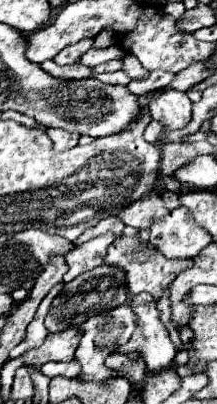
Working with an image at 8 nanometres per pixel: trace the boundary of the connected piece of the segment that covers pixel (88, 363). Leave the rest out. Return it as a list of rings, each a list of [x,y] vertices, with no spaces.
[[[129,296],[129,300],[127,300],[125,306],[115,308],[113,312],[105,312],[105,314],[93,316],[93,318],[89,318],[89,320],[83,324],[85,334],[83,334],[81,344],[79,344],[77,352],[75,352],[75,358],[77,358],[79,364],[81,364],[81,372],[79,372],[81,380],[85,380],[85,382],[103,382],[105,378],[112,376],[112,373],[114,374],[114,371],[107,370],[105,358],[107,358],[111,352],[115,352],[121,344],[125,344],[125,342],[131,338],[131,334],[133,334],[135,316],[133,316],[133,312],[131,312],[131,308],[129,308],[129,302],[131,302],[131,296]]]

